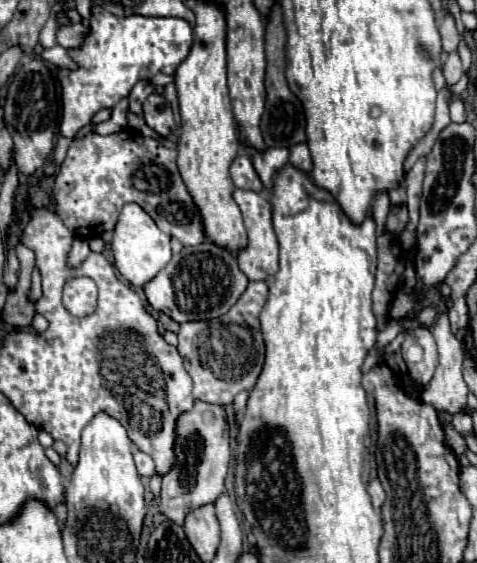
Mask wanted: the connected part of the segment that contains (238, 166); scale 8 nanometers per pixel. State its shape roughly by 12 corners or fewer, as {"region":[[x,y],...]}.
{"region":[[240,153],[230,167],[238,189],[264,191],[252,159]]}

